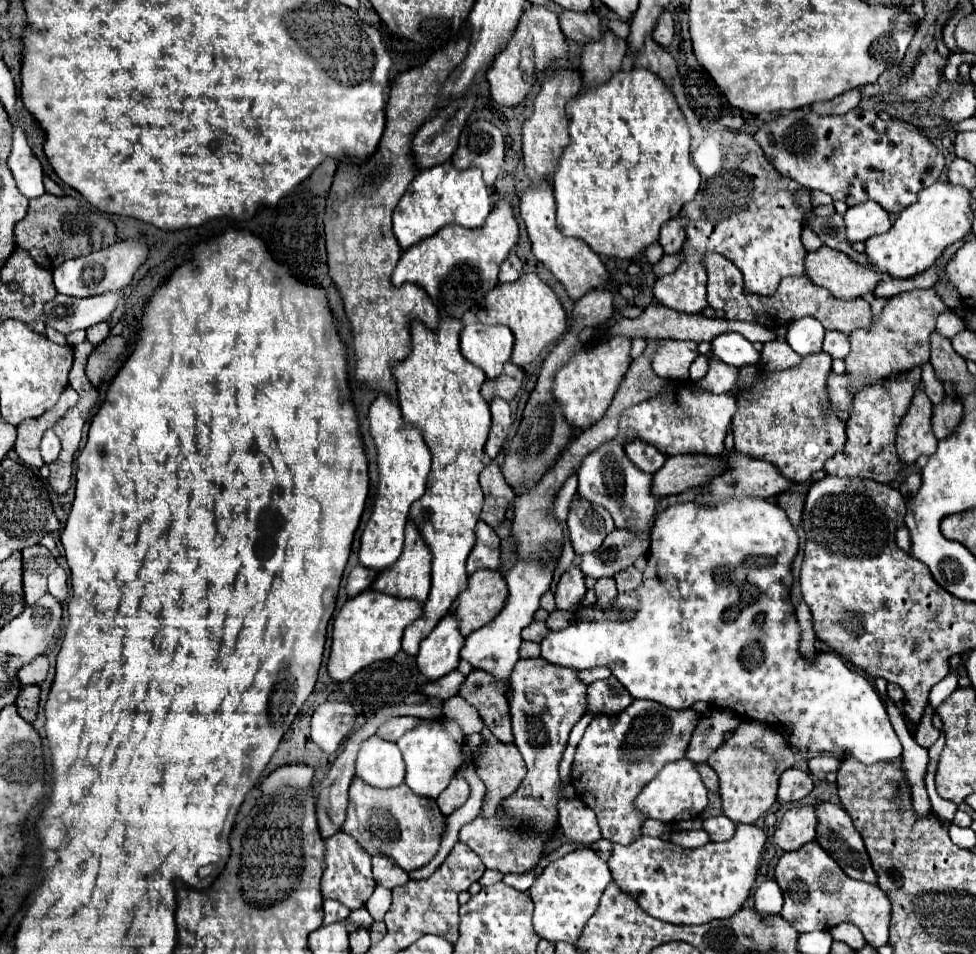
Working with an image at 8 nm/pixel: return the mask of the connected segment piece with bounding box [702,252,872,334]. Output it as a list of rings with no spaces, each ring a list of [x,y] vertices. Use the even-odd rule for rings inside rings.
[[[710,252],[702,258],[702,264],[708,274],[708,304],[714,310],[722,310],[726,320],[744,320],[744,322],[762,324],[770,330],[776,330],[776,328],[786,326],[802,316],[814,316],[822,322],[822,326],[826,330],[840,330],[846,334],[852,330],[868,328],[872,322],[870,302],[866,298],[854,298],[854,300],[834,298],[828,290],[812,284],[806,276],[784,278],[772,296],[756,296],[756,294],[744,292],[742,272],[722,254]]]

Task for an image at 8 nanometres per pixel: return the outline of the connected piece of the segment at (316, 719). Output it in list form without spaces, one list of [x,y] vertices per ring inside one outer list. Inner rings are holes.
[[[324,702],[312,716],[312,740],[328,754],[354,730],[356,710],[348,702]]]

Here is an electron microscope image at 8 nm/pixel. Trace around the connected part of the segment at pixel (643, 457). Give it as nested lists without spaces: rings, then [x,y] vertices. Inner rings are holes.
[[[632,438],[628,442],[624,442],[624,450],[628,454],[628,458],[644,472],[650,472],[654,474],[664,462],[666,462],[666,456],[660,454],[654,446],[650,446],[648,442],[642,442],[640,438]]]

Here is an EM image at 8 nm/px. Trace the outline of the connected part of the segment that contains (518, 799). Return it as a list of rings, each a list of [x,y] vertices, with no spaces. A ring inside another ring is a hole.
[[[544,658],[518,660],[510,676],[510,716],[514,744],[524,756],[528,774],[520,788],[502,802],[498,810],[500,816],[522,820],[532,830],[550,832],[558,822],[558,794],[560,790],[566,798],[574,796],[572,786],[562,786],[558,776],[558,764],[568,742],[572,726],[586,712],[586,684],[578,678],[578,670],[550,664]]]

